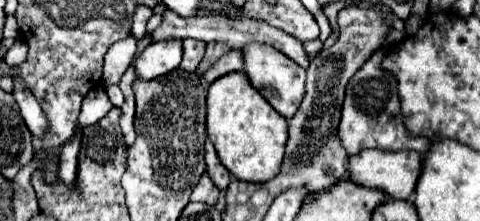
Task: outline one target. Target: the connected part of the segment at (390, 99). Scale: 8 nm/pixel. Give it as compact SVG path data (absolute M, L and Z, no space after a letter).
M378 50L348 82L346 98L342 104L342 118L340 118L340 140L348 156L360 152L362 148L416 150L424 154L430 146L428 138L408 134L402 120L400 100L398 100L398 82L390 70L382 68L384 58L386 58L386 52Z

